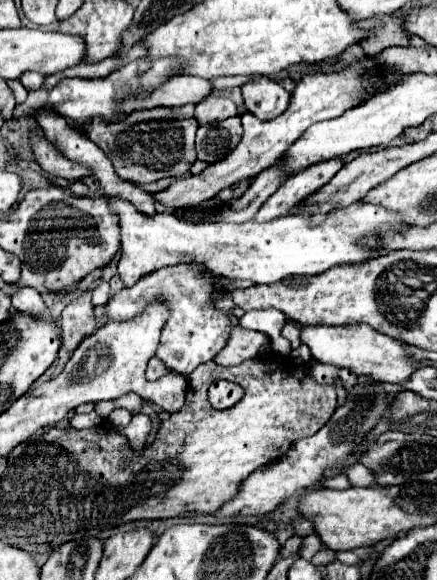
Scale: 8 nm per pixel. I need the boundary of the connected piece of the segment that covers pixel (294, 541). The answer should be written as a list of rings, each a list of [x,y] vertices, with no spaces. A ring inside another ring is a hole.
[[[298,536],[288,538],[288,540],[286,540],[286,544],[284,544],[284,548],[280,550],[280,556],[278,556],[278,558],[288,558],[288,556],[296,554],[296,552],[300,550],[300,542],[302,542],[302,538],[298,538]]]

